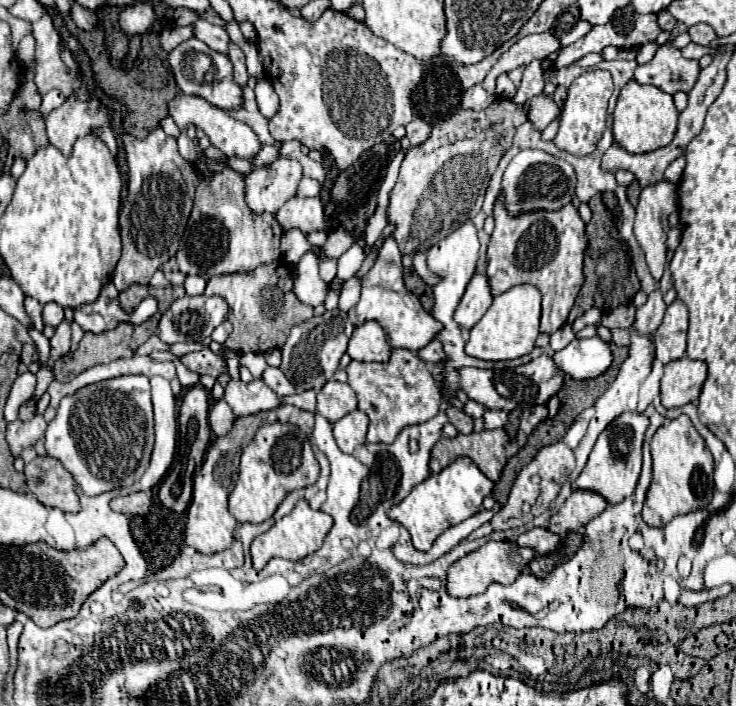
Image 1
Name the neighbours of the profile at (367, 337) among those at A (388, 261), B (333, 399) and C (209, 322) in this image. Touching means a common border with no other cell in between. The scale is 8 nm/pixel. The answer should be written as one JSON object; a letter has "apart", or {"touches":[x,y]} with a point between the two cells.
{"A":{"touches":[381,327]},"B":"apart","C":"apart"}

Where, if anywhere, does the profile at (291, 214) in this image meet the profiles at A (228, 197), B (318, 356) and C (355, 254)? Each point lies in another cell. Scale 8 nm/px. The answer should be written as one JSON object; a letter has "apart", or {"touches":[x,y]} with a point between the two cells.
{"A":{"touches":[279,223]},"B":"apart","C":"apart"}

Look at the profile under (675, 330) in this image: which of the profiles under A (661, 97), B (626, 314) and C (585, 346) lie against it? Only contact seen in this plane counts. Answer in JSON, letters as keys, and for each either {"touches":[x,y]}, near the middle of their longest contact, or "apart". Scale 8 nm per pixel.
{"A":"apart","B":"apart","C":"apart"}

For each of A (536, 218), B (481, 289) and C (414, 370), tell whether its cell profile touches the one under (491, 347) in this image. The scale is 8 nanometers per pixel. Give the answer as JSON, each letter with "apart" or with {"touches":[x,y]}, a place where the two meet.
{"A":{"touches":[539,293]},"B":{"touches":[484,313]},"C":"apart"}

